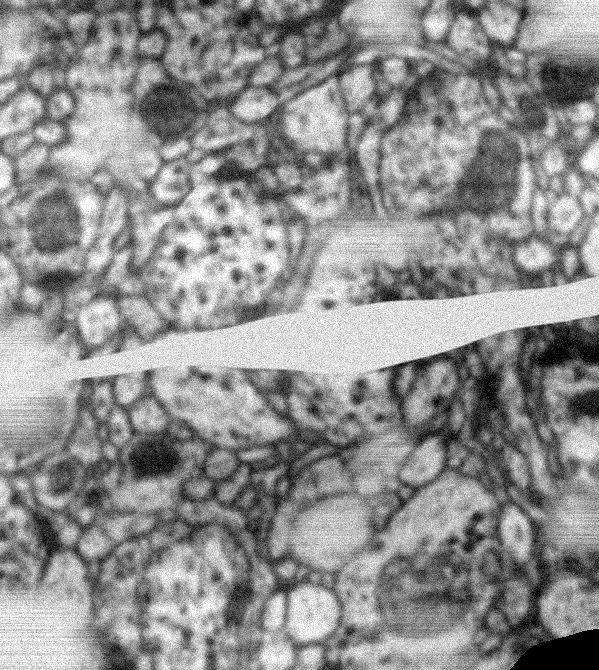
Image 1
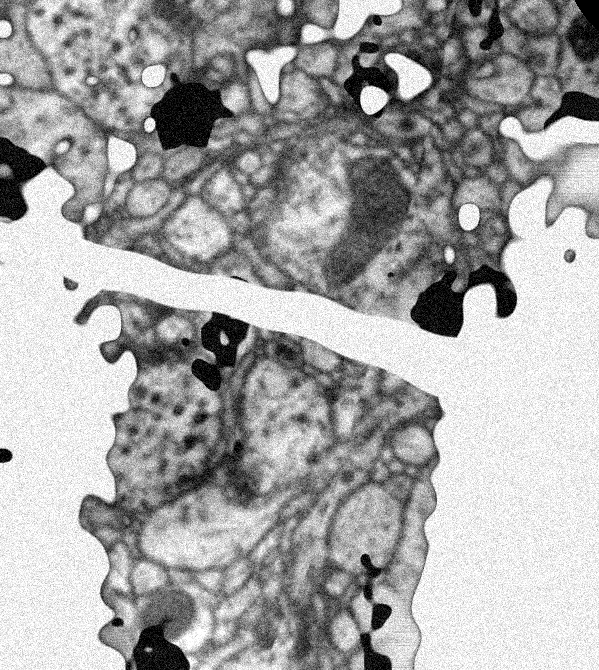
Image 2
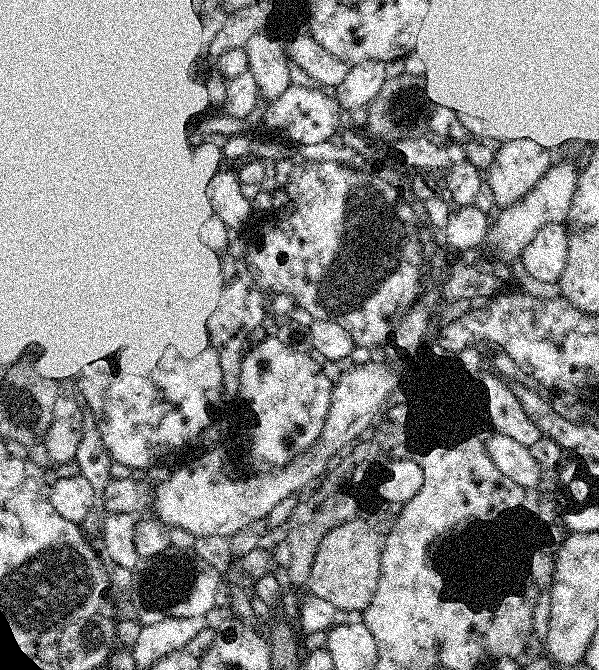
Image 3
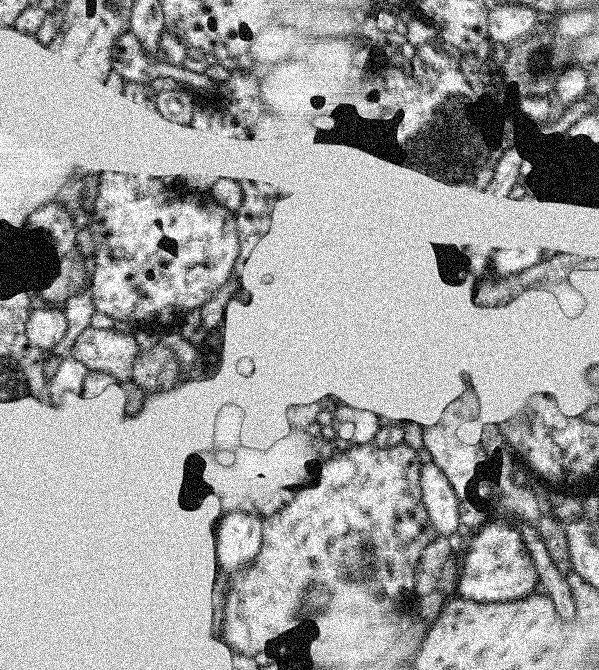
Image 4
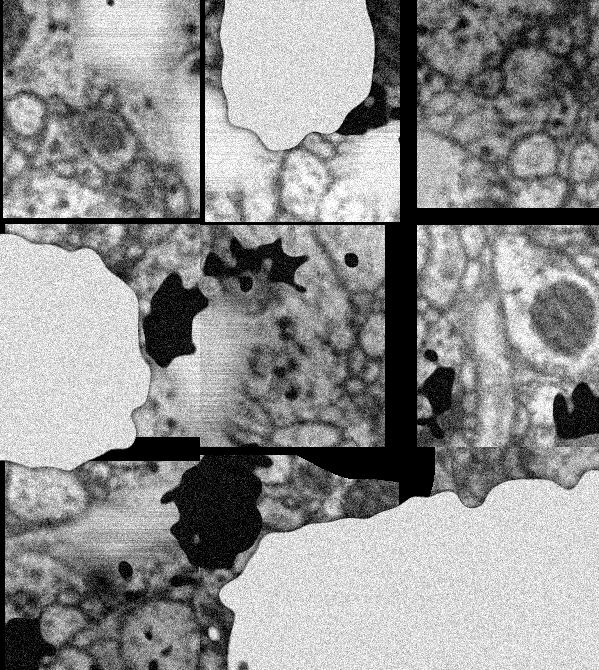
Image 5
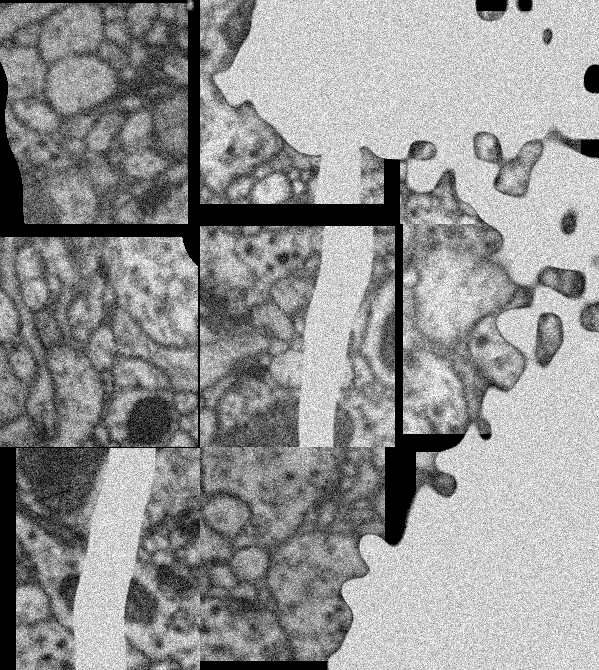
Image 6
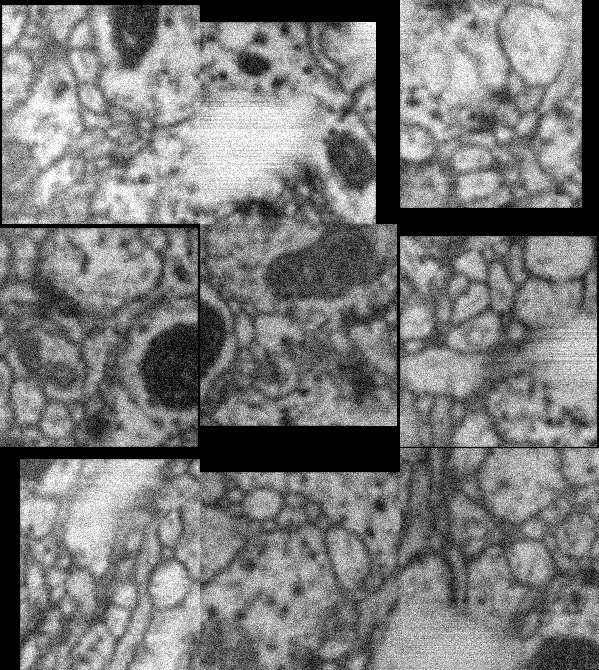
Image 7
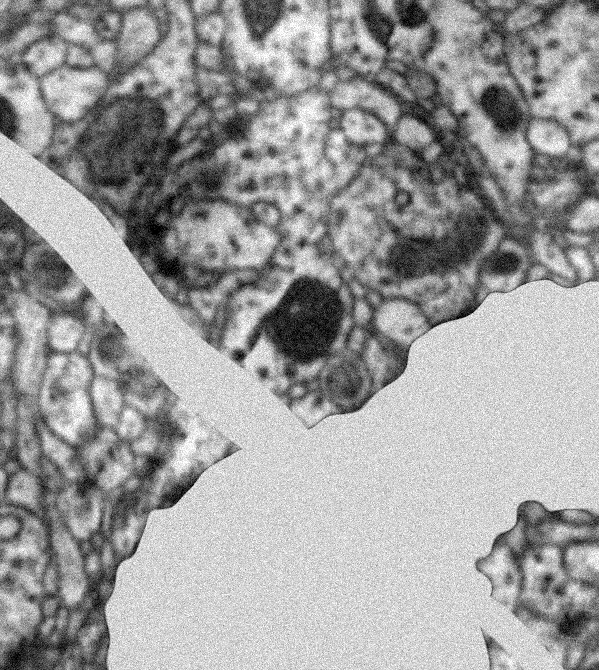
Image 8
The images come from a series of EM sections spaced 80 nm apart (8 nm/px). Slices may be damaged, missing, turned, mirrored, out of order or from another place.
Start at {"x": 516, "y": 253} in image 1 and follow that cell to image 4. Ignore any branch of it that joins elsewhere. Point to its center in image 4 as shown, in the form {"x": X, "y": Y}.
{"x": 518, "y": 256}

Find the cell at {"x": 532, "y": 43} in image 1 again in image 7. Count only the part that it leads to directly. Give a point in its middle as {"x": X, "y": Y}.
{"x": 414, "y": 144}

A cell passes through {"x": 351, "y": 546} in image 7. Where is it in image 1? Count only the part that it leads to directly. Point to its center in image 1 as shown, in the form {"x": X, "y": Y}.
{"x": 517, "y": 531}

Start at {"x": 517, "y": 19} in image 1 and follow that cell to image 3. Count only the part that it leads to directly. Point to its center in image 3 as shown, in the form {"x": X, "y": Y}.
{"x": 326, "y": 69}

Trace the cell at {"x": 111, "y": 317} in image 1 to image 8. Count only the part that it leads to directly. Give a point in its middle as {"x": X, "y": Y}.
{"x": 65, "y": 332}

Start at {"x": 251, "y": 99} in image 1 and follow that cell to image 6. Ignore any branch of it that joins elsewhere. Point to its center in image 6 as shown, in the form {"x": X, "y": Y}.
{"x": 247, "y": 563}

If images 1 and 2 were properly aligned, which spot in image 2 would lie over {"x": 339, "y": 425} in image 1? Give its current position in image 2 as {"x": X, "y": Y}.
{"x": 312, "y": 477}

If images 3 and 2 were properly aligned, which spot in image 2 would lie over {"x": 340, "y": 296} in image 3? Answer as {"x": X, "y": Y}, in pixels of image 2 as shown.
{"x": 339, "y": 268}

